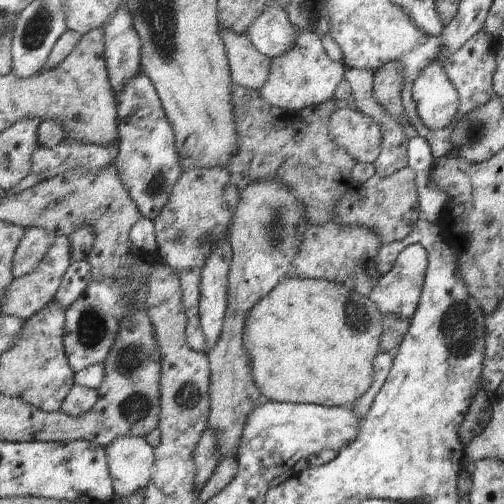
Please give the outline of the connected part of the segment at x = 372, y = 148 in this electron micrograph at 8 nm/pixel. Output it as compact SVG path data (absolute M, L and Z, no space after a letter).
M340 102L330 112L328 134L356 163L372 163L379 154L380 130L377 123L349 103Z

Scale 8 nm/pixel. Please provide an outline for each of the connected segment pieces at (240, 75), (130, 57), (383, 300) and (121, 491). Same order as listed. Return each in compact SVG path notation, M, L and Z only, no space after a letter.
M221 28L219 34L225 46L233 84L258 91L265 84L271 59L257 52L243 34Z
M125 2L114 14L111 22L104 27L104 31L106 32L106 61L118 104L126 84L143 72L143 41L134 27L134 16Z
M418 244L407 245L397 255L391 269L382 274L367 296L383 315L395 315L409 321L415 312L426 275L426 252Z
M117 437L106 451L115 495L127 496L141 489L149 490L157 458L146 437Z

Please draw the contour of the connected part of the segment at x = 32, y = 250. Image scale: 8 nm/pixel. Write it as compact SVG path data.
M43 227L26 228L26 234L14 256L14 277L22 277L33 272L46 258L54 243L55 234Z

